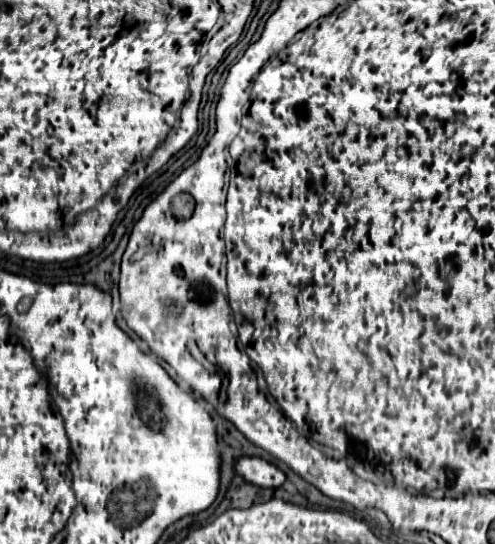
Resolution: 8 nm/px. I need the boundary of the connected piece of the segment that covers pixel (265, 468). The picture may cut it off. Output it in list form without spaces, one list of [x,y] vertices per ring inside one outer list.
[[[242,457],[236,463],[236,471],[244,475],[244,479],[258,487],[282,487],[286,481],[284,471],[280,471],[276,465],[258,459],[258,457]]]

